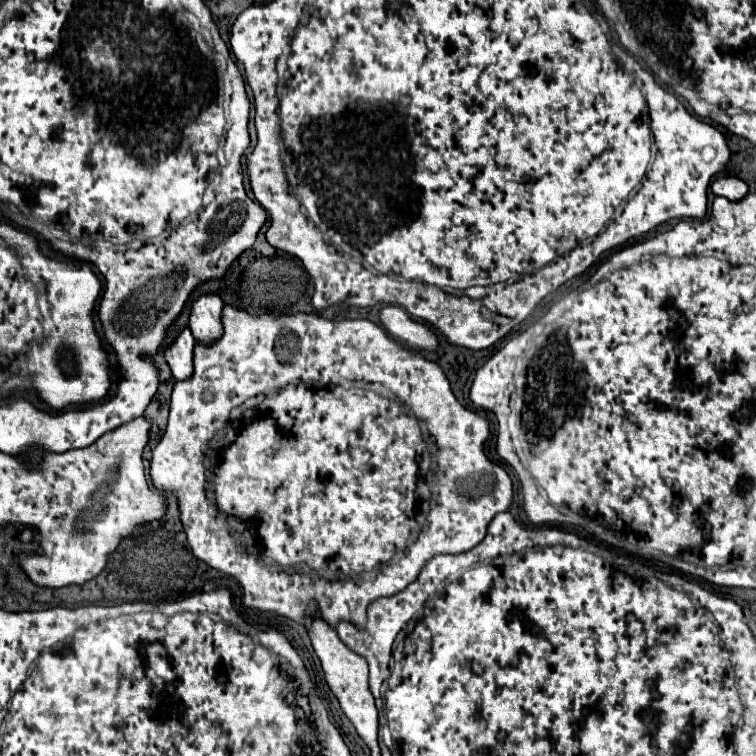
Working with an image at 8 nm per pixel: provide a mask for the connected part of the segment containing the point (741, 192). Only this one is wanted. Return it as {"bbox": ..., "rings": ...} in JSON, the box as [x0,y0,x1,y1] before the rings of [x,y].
{"bbox":[711,176,747,202],"rings":[[[723,176],[711,184],[711,190],[715,196],[723,196],[731,202],[737,202],[747,194],[747,184],[735,176]]]}

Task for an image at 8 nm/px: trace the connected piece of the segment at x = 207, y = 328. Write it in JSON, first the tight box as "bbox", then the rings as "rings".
{"bbox":[189,294,223,344],"rings":[[[203,294],[193,302],[189,328],[197,342],[213,344],[219,338],[219,334],[223,334],[221,310],[223,310],[223,302],[217,294]]]}

